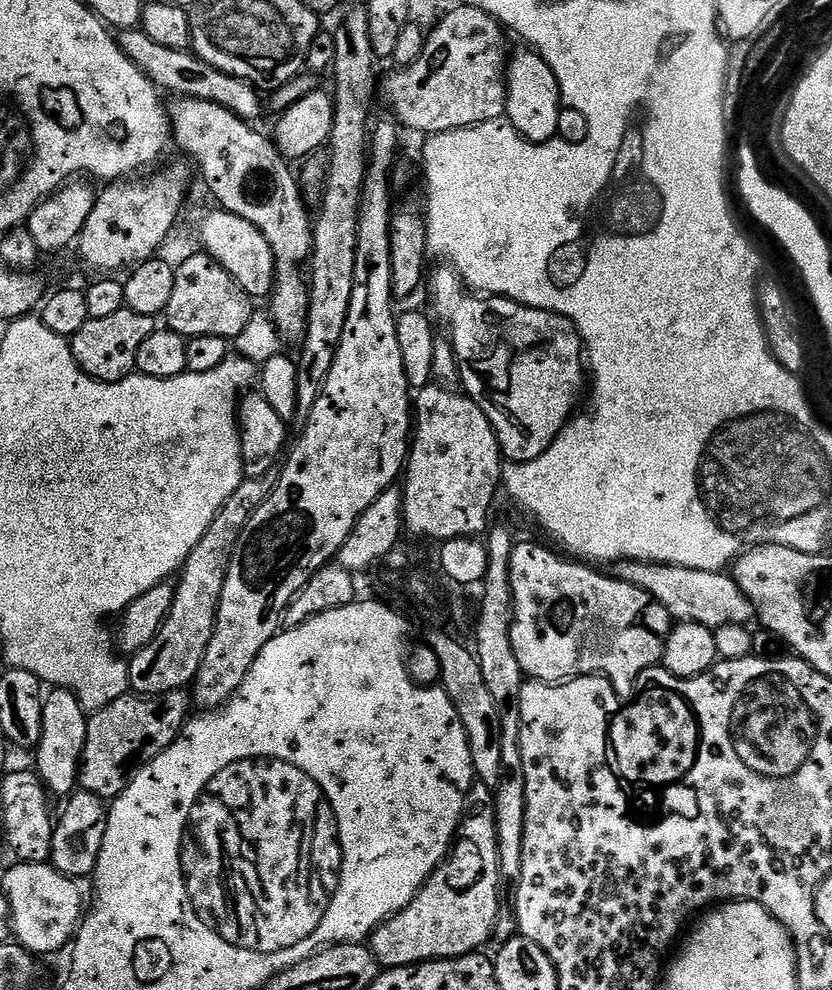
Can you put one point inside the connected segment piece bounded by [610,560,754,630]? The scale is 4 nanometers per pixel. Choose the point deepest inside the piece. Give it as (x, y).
(712, 599)

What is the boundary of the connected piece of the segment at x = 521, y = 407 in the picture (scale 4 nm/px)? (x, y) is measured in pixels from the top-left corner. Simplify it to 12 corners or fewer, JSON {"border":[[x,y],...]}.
{"border":[[432,276],[463,391],[521,464],[586,388],[567,315]]}

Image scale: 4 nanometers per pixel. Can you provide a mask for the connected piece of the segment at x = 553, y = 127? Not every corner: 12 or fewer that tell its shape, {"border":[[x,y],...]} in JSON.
{"border":[[535,50],[506,64],[506,120],[531,144],[557,139],[555,68]]}

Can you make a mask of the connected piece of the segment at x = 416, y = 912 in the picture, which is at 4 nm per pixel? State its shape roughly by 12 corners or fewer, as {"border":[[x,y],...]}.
{"border":[[491,791],[410,906],[372,933],[381,969],[480,952],[502,911]]}

